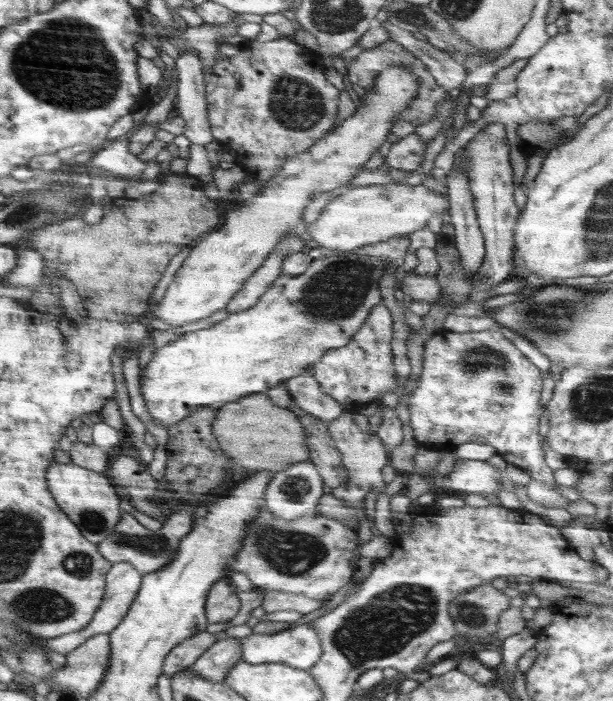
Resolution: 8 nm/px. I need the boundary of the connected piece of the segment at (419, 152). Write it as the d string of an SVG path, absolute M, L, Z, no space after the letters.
M411 133L397 143L384 148L384 164L388 167L413 172L422 166L425 160L427 143L422 142L418 134Z

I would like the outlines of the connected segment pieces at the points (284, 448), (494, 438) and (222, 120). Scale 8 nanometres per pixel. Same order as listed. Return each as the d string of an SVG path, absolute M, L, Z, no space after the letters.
M264 392L221 405L212 422L212 434L224 454L244 468L275 473L310 459L307 434L298 415L290 409L276 406Z
M494 328L482 333L443 331L432 334L424 346L424 365L416 388L406 397L410 428L419 446L428 451L454 452L462 444L479 441L495 448L504 460L524 469L532 478L526 486L530 500L548 508L568 508L570 501L556 489L554 471L544 460L539 420L545 407L540 404L543 378L539 369Z
M280 36L272 41L241 42L236 56L222 57L205 74L208 123L218 142L228 142L230 159L247 172L250 179L268 181L288 158L306 152L330 130L338 114L339 90L324 76L325 61L298 45L292 38Z

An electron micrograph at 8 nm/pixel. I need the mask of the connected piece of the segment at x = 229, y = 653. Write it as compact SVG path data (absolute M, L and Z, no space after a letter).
M227 637L214 643L206 652L203 652L198 660L186 669L186 672L212 680L212 682L223 681L226 673L240 659L242 659L240 642Z

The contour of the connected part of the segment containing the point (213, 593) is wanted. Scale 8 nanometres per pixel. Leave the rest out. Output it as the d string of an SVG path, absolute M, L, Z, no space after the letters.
M227 578L216 582L208 593L205 606L207 624L228 622L238 614L240 600L229 586Z

